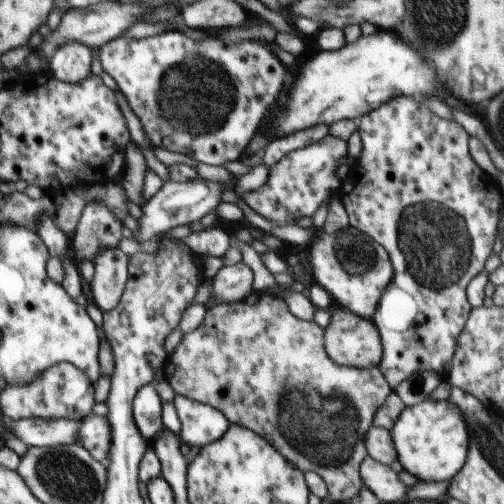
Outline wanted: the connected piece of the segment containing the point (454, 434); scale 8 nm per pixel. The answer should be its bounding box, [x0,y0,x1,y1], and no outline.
[391,399,469,483]

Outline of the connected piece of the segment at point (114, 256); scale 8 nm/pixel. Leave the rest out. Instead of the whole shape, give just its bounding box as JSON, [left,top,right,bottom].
[90,248,129,313]

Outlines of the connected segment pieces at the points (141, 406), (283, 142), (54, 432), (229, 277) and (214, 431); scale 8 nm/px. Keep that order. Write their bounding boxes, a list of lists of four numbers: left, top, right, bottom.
[[133,384,163,443],[263,125,329,170],[7,419,80,447],[212,261,253,304],[173,395,229,448]]

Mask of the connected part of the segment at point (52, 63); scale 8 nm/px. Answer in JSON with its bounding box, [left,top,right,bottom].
[49,42,92,83]

